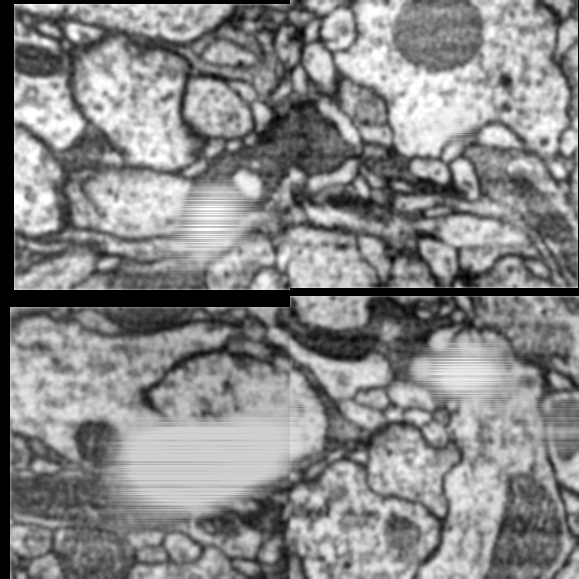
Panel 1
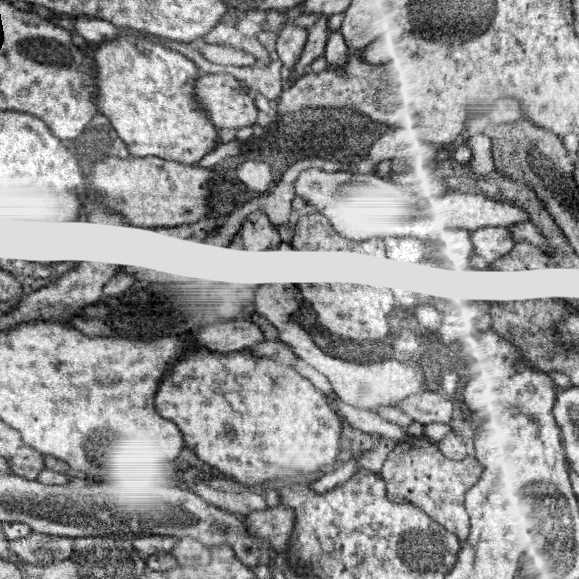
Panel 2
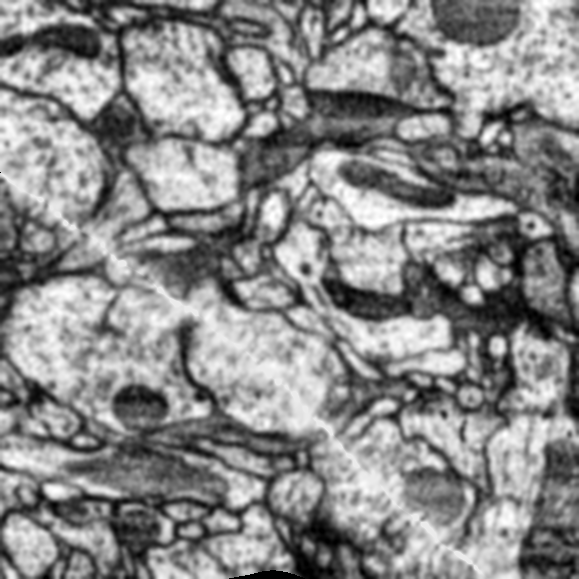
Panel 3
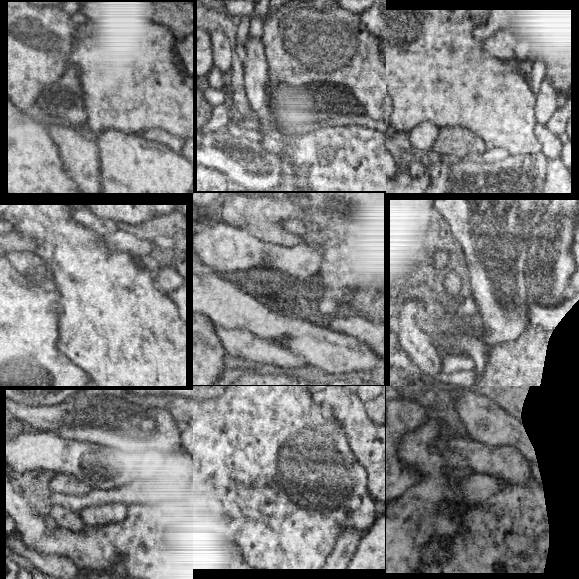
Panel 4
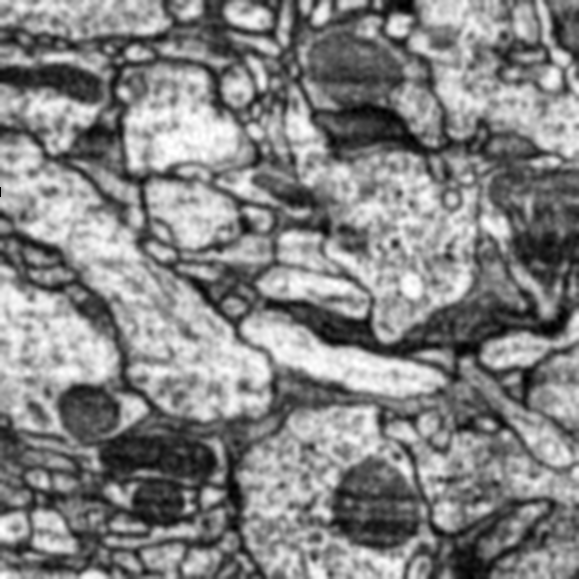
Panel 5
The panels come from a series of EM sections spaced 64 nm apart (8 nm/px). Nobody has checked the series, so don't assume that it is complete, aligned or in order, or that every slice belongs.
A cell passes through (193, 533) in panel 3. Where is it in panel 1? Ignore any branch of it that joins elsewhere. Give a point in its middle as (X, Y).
(146, 555)

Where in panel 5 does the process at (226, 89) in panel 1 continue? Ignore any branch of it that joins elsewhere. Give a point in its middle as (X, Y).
(236, 88)

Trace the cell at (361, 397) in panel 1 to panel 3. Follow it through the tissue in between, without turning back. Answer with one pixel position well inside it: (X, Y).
(424, 383)

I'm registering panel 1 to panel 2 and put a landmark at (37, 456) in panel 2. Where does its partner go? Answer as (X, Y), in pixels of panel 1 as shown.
(26, 445)

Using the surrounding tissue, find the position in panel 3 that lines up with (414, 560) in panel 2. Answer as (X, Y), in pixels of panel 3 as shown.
(429, 512)

